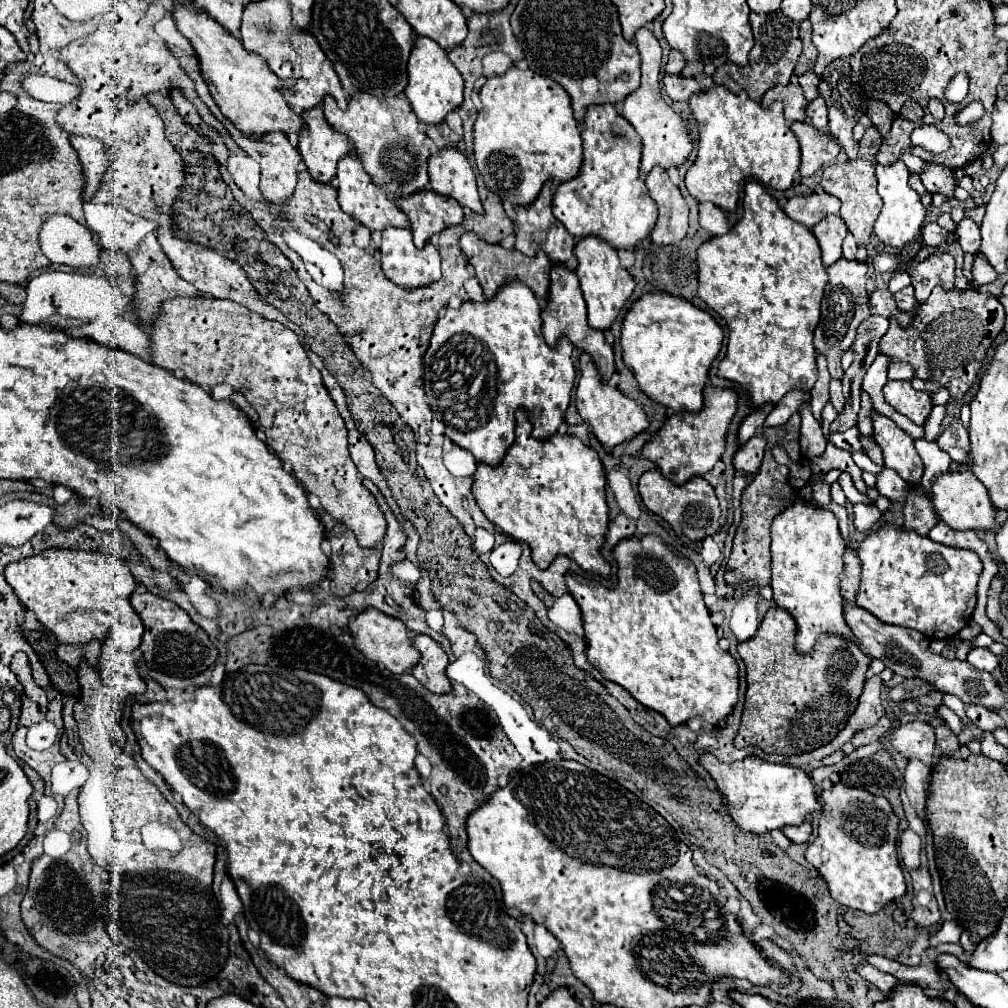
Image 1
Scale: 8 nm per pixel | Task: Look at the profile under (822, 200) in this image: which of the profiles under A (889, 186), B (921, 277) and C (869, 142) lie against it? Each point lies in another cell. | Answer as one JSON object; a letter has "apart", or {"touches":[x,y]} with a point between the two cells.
{"A":"apart","B":"apart","C":{"touches":[833,195]}}

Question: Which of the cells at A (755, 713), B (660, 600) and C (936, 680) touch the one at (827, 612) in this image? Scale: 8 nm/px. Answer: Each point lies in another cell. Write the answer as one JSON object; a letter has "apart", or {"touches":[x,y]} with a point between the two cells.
{"A":{"touches":[815,641]},"B":"apart","C":{"touches":[845,619]}}

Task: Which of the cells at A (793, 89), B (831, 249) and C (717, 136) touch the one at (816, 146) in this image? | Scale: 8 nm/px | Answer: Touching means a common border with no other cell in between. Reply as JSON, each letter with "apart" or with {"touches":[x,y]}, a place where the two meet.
{"A":{"touches":[798,120]},"B":"apart","C":{"touches":[799,146]}}

